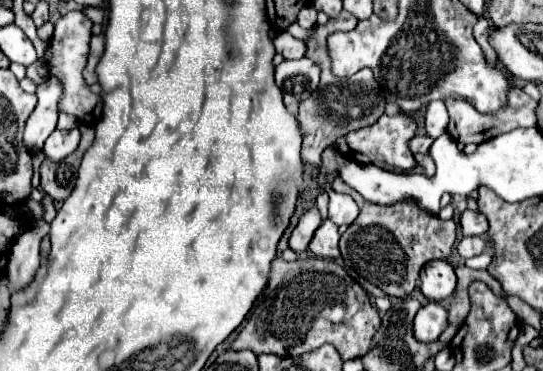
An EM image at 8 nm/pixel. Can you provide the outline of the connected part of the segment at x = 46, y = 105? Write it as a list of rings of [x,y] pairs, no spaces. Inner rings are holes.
[[[51,76],[43,86],[37,88],[37,106],[33,114],[27,120],[23,142],[29,152],[37,152],[43,148],[47,136],[57,126],[57,114],[59,114],[59,100],[63,98],[63,84],[59,78]]]

